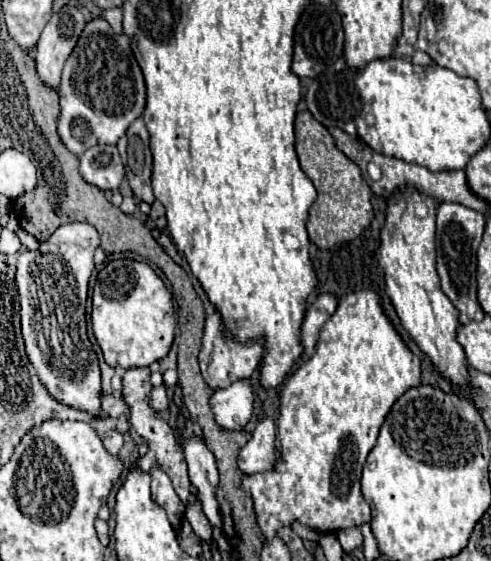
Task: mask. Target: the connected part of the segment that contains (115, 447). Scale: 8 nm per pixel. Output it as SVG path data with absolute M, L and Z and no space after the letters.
M112 430L108 436L104 436L104 438L102 438L102 442L104 442L106 450L108 450L112 456L116 456L116 454L118 454L118 450L122 448L122 434L120 434L118 430Z

